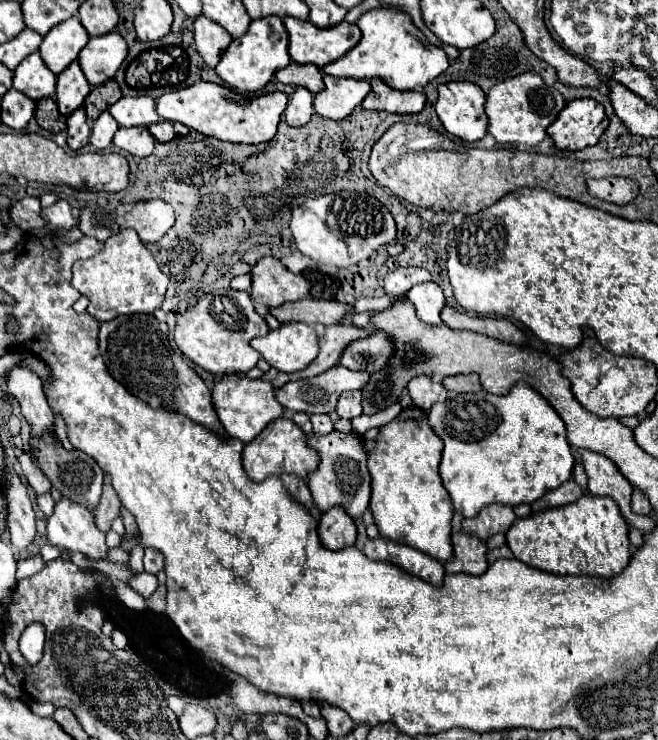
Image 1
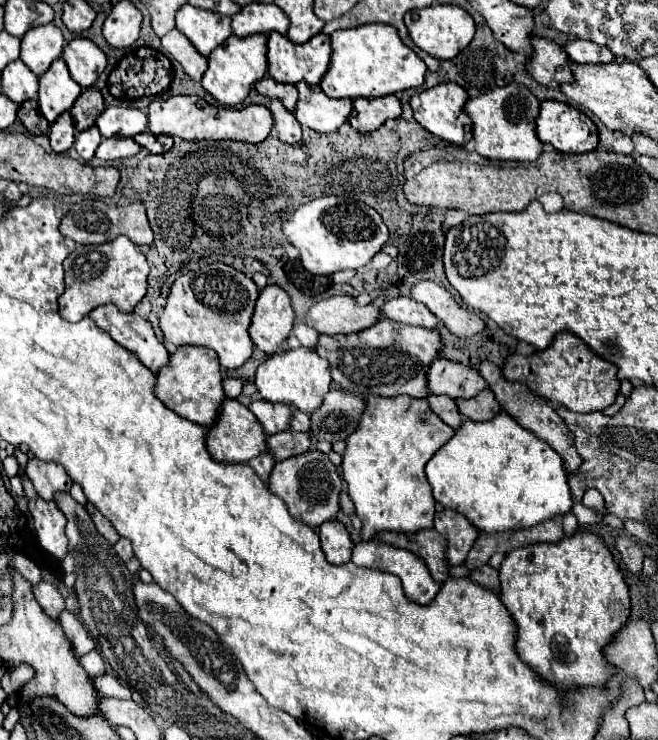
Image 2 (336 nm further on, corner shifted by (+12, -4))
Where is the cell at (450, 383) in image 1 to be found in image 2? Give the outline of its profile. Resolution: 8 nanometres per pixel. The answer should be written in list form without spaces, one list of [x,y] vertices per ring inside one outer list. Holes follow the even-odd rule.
[[[484,390],[478,396],[468,398],[468,400],[456,400],[456,404],[468,420],[476,420],[476,422],[478,420],[492,420],[496,414],[502,412],[492,390]]]

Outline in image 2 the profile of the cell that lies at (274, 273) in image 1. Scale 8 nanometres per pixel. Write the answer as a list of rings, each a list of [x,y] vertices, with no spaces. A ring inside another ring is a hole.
[[[268,284],[260,292],[250,324],[250,338],[254,346],[264,354],[276,354],[290,336],[292,322],[294,310],[288,294],[282,288]]]

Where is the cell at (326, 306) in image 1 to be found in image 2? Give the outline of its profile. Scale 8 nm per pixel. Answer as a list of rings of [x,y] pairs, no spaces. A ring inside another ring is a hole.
[[[332,296],[316,302],[308,314],[306,324],[320,334],[352,334],[374,326],[382,318],[374,304],[360,306],[352,296]]]

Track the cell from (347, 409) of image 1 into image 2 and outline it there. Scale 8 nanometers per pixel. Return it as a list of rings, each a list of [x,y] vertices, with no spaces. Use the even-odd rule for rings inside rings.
[[[298,348],[298,350],[288,350],[282,354],[270,356],[258,370],[256,370],[256,388],[260,396],[268,402],[278,402],[278,404],[288,404],[294,406],[300,412],[310,414],[316,410],[324,398],[324,394],[330,390],[330,366],[328,360],[320,358],[314,348]]]

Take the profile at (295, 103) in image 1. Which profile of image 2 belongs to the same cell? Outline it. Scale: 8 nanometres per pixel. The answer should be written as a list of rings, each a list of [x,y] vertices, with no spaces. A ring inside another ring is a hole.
[[[272,100],[270,112],[274,116],[274,130],[276,130],[278,138],[286,144],[296,144],[302,136],[302,128],[300,128],[300,122],[296,120],[296,116],[292,112],[288,112],[280,100]]]

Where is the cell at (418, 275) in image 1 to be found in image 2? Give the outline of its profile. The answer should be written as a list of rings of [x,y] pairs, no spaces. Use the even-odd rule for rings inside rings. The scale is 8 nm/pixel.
[[[398,296],[388,300],[382,306],[382,316],[410,326],[422,326],[422,328],[436,328],[438,318],[420,302],[416,302],[410,296]]]

